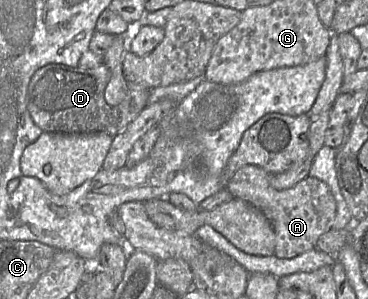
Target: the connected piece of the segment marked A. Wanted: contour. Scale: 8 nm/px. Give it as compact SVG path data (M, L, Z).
M256 165L239 168L226 189L234 198L248 202L258 208L273 226L276 235L275 255L290 259L315 249L318 239L333 228L337 204L326 183L307 176L287 190L276 190L270 185L271 174Z

